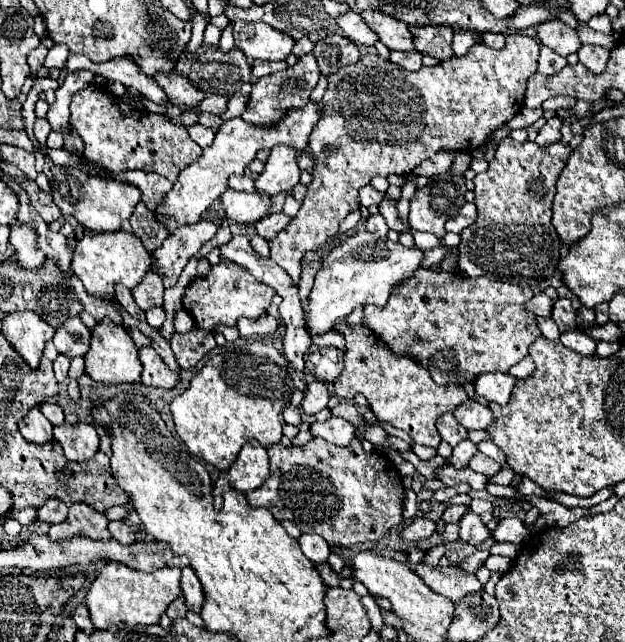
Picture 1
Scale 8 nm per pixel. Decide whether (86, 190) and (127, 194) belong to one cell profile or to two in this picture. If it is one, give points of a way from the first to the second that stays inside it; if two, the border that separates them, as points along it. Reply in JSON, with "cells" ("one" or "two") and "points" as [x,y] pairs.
{"cells":"one","points":[[106,202]]}

